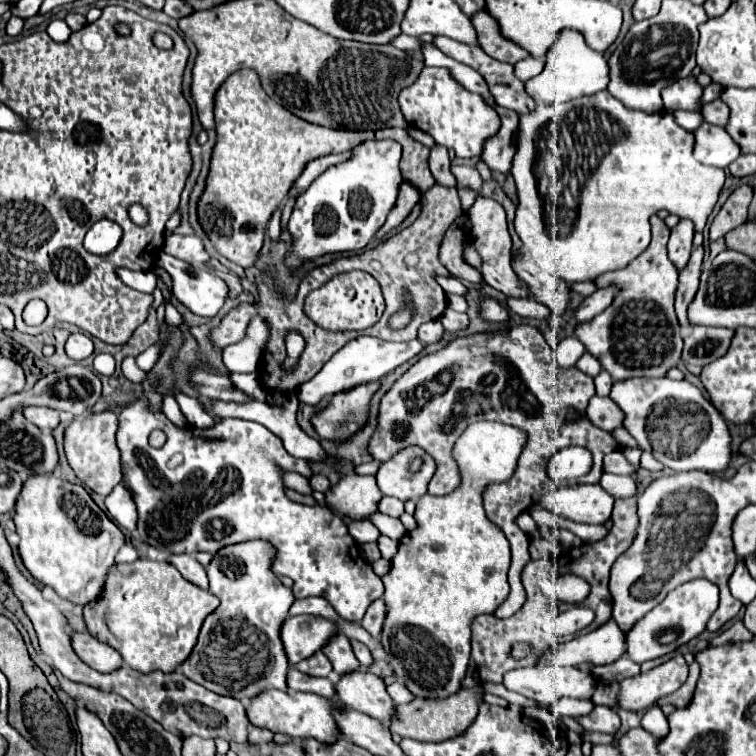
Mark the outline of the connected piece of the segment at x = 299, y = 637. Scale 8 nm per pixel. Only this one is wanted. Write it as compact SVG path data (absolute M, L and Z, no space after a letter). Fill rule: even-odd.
M291 616L281 626L281 642L289 664L315 654L337 632L333 622L319 616Z

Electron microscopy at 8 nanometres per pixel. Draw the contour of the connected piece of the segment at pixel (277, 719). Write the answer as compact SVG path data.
M265 690L249 700L247 718L253 726L269 728L273 732L285 732L293 738L317 738L321 742L331 742L339 736L335 718L333 718L335 702L307 692L281 692L281 690Z

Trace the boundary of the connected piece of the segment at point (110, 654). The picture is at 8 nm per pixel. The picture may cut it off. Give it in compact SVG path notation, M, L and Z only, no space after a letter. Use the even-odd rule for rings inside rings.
M73 632L71 646L85 664L99 672L113 672L123 664L123 658L119 656L119 652L115 652L115 648L97 640L89 632Z

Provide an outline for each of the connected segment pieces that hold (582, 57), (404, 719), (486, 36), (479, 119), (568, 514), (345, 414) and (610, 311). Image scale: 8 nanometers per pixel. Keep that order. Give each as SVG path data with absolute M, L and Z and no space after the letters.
M563 30L557 38L557 42L547 52L547 64L545 70L525 82L527 94L535 102L569 102L581 96L591 96L599 90L605 90L607 86L607 60L601 52L595 52L589 48L583 40L583 36L575 30Z
M481 686L463 688L455 696L449 696L447 700L415 698L407 704L395 704L395 712L393 712L395 718L385 722L385 726L393 734L399 734L401 738L413 738L413 740L419 740L419 742L441 742L441 740L447 740L447 738L461 734L473 722L473 718L479 712L481 698L483 698Z
M485 10L475 12L475 16L471 16L471 22L473 22L475 30L477 30L481 48L491 58L495 58L499 62L507 62L507 64L517 64L519 60L523 60L523 58L529 56L515 42L509 42L509 40L505 40L499 34L499 26L495 24L495 20Z
M423 68L419 78L401 90L399 108L409 124L431 134L437 144L455 150L459 158L473 158L481 154L481 144L493 136L501 122L493 108L489 108L479 94L467 92L459 86L445 68Z
M599 484L561 486L555 492L547 492L541 504L563 518L587 524L603 524L613 510L613 498Z
M379 382L363 384L351 392L337 394L345 396L345 404L331 404L327 410L313 416L313 426L317 434L325 440L345 440L353 436L367 420L367 406L373 392L379 388Z
M651 216L651 232L651 244L643 254L631 260L625 268L605 272L593 280L597 288L615 286L617 294L609 308L591 322L575 328L575 334L585 344L587 352L601 362L613 380L625 380L631 376L665 376L671 366L677 366L679 350L683 348L679 322L673 310L677 268L667 256L669 228L659 216Z

